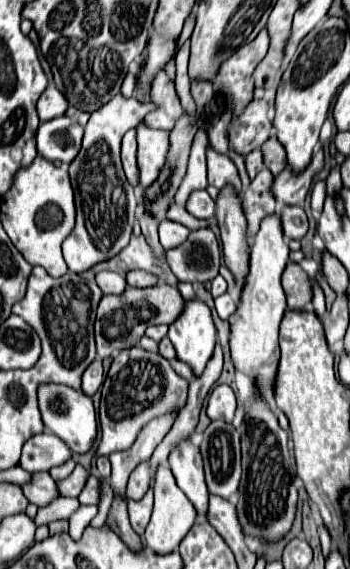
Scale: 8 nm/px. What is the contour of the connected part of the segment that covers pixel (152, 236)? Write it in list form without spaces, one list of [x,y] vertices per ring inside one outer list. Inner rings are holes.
[[[140,200],[140,206],[142,206],[142,214],[140,214],[142,234],[144,234],[146,242],[148,242],[148,246],[152,248],[154,256],[160,258],[160,256],[164,254],[164,248],[162,248],[160,242],[158,242],[158,220],[154,220],[154,218],[150,218],[150,216],[146,214],[146,210],[144,210],[144,202],[142,202],[142,200]]]

